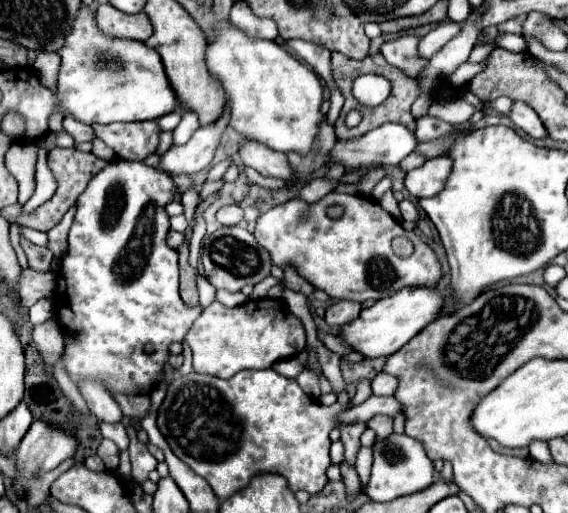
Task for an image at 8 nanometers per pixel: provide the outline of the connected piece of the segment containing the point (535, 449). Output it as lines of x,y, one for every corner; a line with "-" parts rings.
532,440
532,442
528,444
528,452
530,452
530,456
532,456
534,460
542,460
542,462
552,460
550,450
548,450
548,446
546,446
544,440

